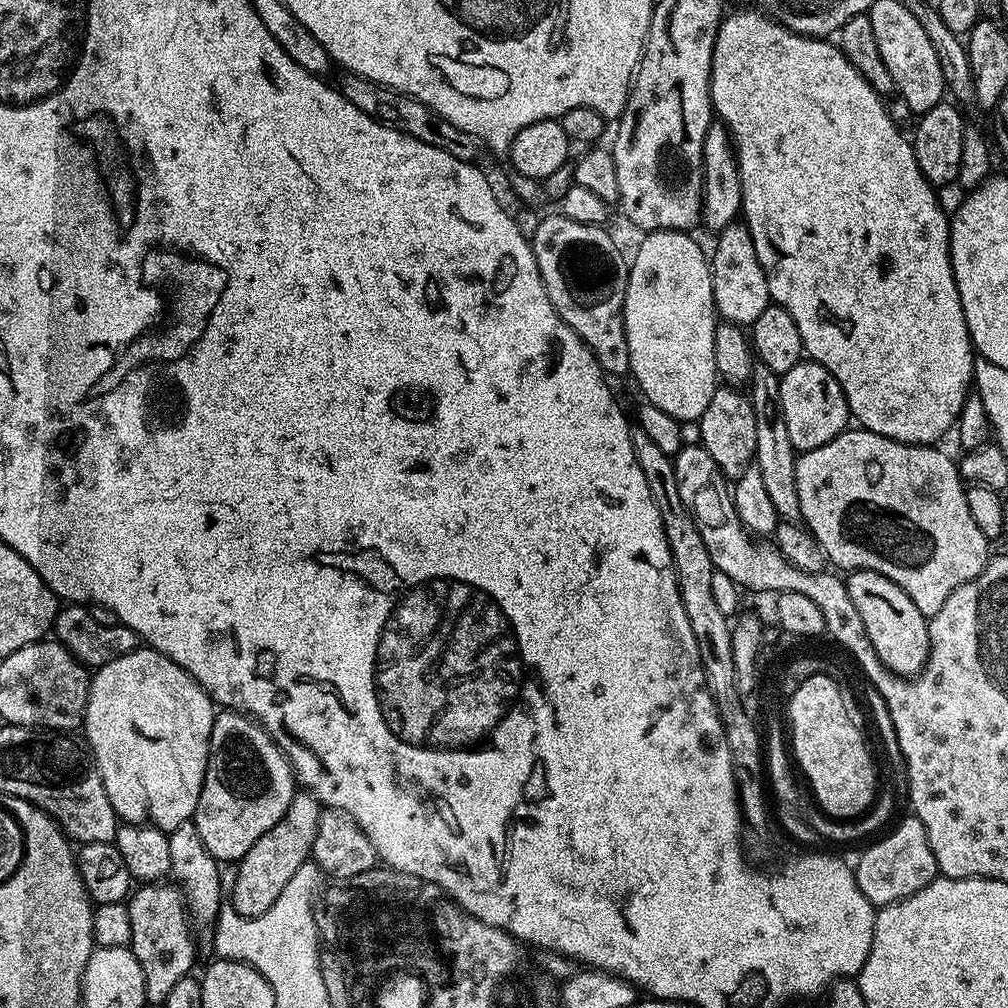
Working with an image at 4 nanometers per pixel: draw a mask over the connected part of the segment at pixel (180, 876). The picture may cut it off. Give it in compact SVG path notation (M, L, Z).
M189 822L178 826L168 833L170 842L170 873L171 879L178 882L178 887L184 897L184 907L188 914L190 927L197 937L211 941L214 936L216 922L220 918L220 883L221 865L206 850L202 842L202 834L198 834L195 823Z

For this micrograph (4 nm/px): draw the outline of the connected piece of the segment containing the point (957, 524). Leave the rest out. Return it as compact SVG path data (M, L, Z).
M856 426L851 430L841 432L833 440L826 442L826 446L818 446L809 452L801 452L795 457L795 485L797 496L800 499L800 515L807 531L815 538L823 553L825 550L829 558L838 567L844 568L843 570L858 568L874 570L878 574L890 578L910 597L914 606L918 606L918 610L925 618L931 618L934 614L938 614L938 610L942 610L946 598L950 598L950 594L954 594L954 590L958 590L958 586L978 578L978 574L982 574L982 570L988 565L990 559L990 553L988 553L990 540L979 529L978 523L975 522L974 516L971 514L966 484L960 481L960 472L956 469L955 462L946 453L939 452L938 449L939 447L923 444L903 444L897 440L886 438L882 434L874 434L866 428Z

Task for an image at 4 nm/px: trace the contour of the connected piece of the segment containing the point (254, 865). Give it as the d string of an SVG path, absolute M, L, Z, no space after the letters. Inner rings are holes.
M297 791L293 796L286 814L246 854L234 868L234 879L230 885L232 891L231 907L239 916L261 916L274 902L278 902L278 894L286 890L286 882L298 874L302 865L309 863L312 854L312 843L318 834L318 822L322 805L311 792Z

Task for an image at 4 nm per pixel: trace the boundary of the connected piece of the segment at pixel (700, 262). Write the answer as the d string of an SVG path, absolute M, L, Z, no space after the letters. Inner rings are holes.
M665 230L663 232L649 232L643 237L640 249L636 252L636 261L631 261L628 269L628 289L624 292L624 339L628 346L628 362L630 365L631 379L636 379L638 387L644 391L643 399L653 404L658 410L666 410L681 422L699 421L700 415L710 406L712 395L718 387L718 373L716 370L716 355L714 354L714 338L716 337L716 326L718 323L718 309L716 299L712 293L712 270L709 261L706 259L706 252L699 248L694 241L680 230Z

